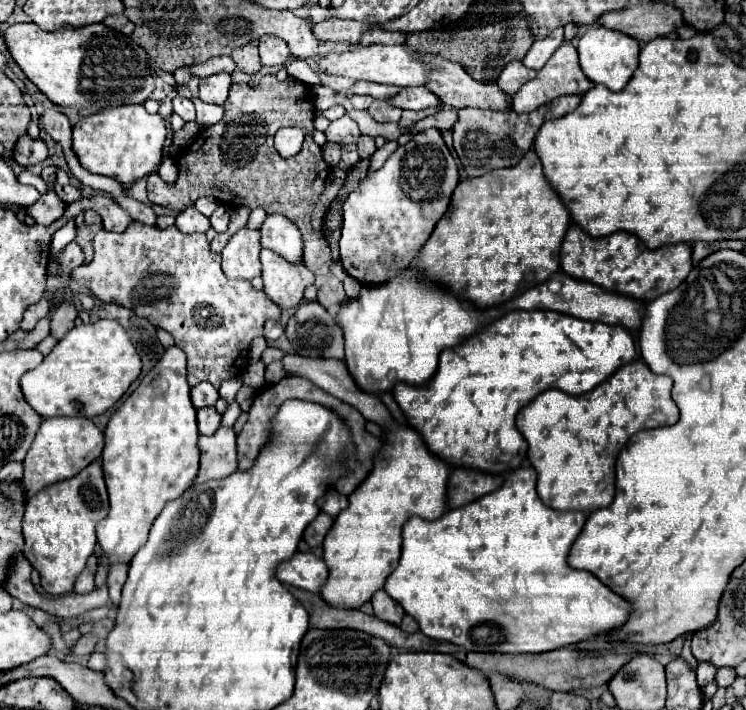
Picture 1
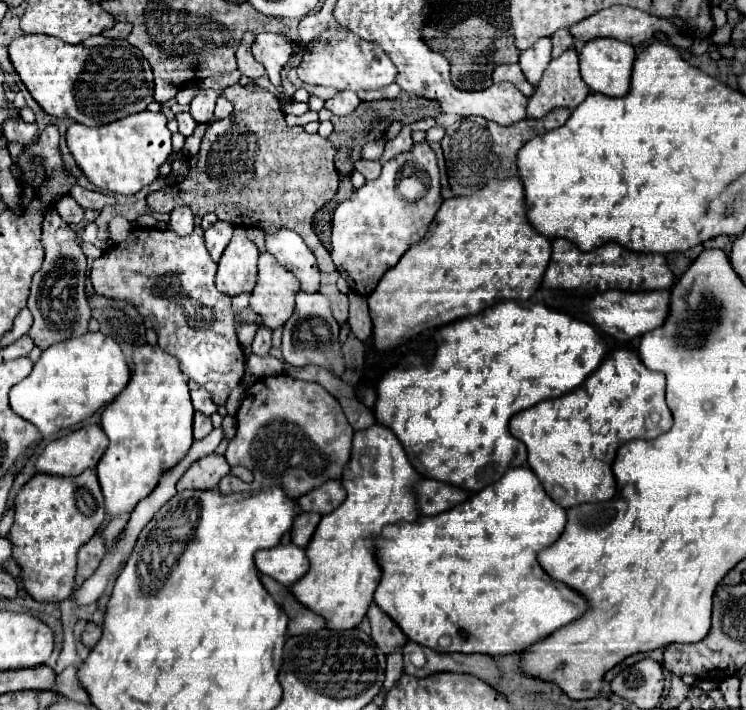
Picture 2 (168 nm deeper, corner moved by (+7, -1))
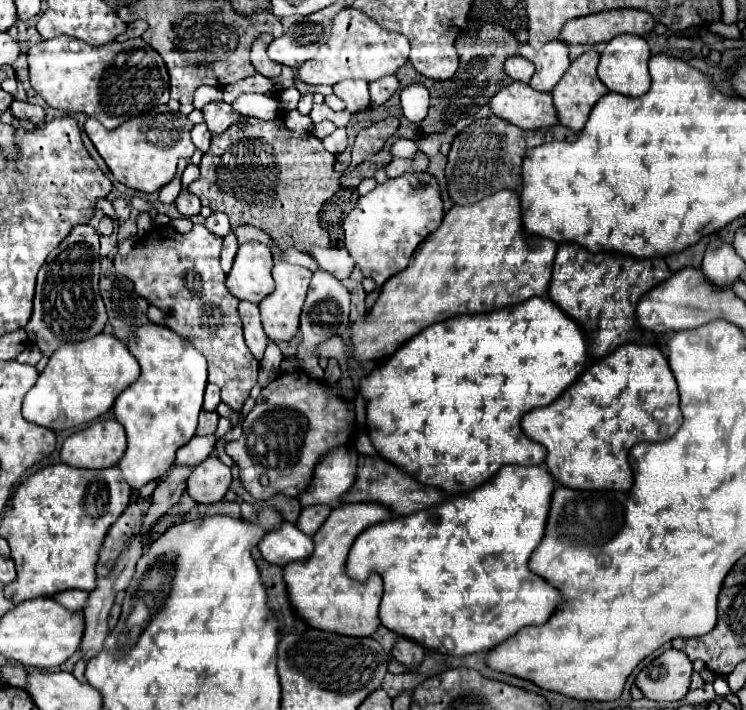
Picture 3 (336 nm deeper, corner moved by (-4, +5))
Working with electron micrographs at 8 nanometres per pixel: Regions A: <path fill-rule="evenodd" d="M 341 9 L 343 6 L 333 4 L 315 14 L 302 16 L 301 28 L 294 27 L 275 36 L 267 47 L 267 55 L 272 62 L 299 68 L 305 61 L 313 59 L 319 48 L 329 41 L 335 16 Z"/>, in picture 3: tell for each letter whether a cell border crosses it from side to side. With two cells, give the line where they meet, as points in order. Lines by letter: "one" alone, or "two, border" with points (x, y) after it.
A: one

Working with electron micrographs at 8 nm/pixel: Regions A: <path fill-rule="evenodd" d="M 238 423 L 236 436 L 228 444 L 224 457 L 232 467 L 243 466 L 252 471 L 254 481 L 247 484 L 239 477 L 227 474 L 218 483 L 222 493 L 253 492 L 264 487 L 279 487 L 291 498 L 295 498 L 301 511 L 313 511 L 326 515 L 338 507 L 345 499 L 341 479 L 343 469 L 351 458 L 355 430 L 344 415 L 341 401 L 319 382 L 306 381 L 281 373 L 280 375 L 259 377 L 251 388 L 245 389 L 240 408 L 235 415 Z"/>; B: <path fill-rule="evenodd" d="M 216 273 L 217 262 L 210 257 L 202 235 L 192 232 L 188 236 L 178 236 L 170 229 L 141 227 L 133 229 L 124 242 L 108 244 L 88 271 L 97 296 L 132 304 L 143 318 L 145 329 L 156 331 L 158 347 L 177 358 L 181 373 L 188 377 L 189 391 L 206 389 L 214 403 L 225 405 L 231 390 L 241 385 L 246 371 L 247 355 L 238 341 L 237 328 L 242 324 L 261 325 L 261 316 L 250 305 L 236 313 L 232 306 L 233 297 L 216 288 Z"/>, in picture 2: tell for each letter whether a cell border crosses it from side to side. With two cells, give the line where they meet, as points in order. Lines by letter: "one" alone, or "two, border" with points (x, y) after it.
A: two, border (340, 481), (329, 480), (296, 499)
B: one

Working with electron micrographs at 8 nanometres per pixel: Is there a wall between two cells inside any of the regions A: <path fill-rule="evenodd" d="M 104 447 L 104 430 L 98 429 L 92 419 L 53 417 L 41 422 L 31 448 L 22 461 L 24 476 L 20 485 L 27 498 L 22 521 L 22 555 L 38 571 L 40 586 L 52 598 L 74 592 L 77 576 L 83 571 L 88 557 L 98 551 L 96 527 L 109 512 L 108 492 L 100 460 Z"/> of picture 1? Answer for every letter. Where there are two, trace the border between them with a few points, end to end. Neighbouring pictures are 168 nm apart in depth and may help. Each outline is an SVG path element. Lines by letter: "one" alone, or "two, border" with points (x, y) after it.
A: two, border (99, 460), (89, 463), (69, 478), (48, 484), (27, 499)

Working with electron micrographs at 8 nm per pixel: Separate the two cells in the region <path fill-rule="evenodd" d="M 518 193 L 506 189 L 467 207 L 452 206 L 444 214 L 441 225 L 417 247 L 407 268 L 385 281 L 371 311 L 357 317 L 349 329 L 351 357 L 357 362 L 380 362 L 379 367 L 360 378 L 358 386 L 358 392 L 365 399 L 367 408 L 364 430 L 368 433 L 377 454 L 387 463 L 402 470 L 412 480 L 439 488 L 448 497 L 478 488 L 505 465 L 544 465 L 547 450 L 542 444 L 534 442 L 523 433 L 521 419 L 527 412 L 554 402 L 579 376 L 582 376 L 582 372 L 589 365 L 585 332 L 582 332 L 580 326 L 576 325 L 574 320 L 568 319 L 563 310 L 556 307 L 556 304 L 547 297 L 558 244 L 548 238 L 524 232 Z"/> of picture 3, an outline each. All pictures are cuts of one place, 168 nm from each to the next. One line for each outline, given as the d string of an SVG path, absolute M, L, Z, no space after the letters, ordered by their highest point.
M506 189L467 207L452 206L444 214L441 225L417 247L407 268L385 281L371 311L366 311L350 325L348 338L351 357L357 362L381 362L431 325L454 316L477 315L514 307L535 296L546 297L558 244L524 232L518 193Z
M547 296L528 298L514 307L506 307L493 312L454 316L449 320L425 328L413 336L412 340L401 345L388 359L382 360L379 367L372 370L370 374L360 378L358 392L365 399L365 408L367 408L367 421L364 430L368 433L377 454L383 460L402 470L412 480L439 488L448 497L478 488L484 481L495 476L495 473L505 465L526 467L544 465L547 450L542 444L534 442L523 433L520 426L521 419L527 415L527 412L554 402L579 376L582 376L582 372L589 365L587 347L585 332L582 332L574 320L568 319L563 310L556 307L556 304L552 303Z

